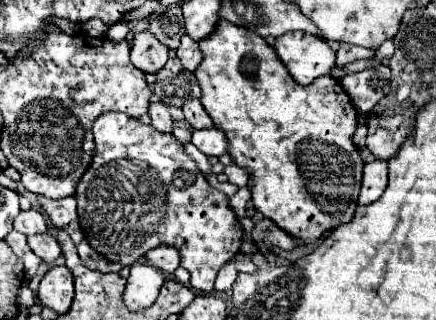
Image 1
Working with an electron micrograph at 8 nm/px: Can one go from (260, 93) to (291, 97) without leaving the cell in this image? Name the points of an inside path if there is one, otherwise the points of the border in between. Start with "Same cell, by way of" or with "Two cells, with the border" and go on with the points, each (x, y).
Same cell, by way of (256, 105), (273, 111)

